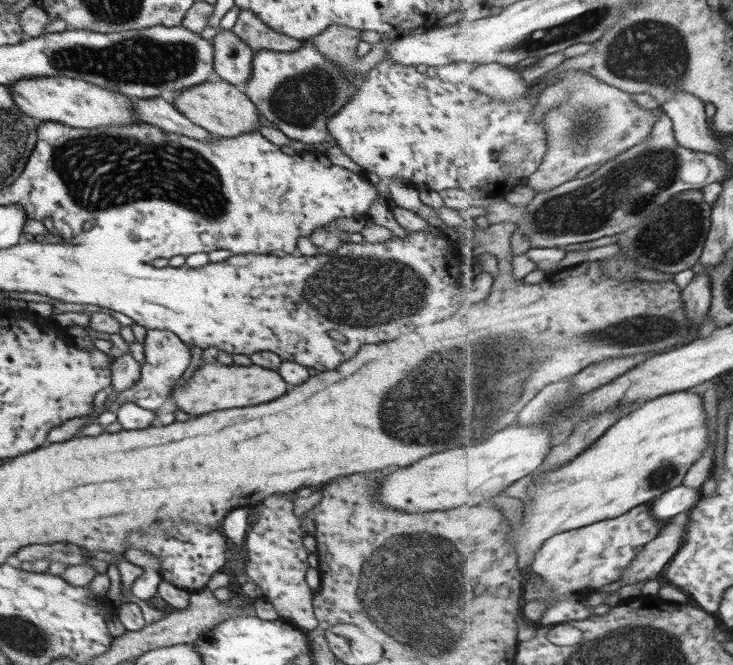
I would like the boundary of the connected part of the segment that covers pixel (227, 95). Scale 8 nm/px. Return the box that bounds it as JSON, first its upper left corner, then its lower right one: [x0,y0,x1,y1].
[172,80,262,138]

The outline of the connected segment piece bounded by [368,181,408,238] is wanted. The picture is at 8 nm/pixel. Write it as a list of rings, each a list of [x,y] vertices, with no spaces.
[[[379,182],[375,187],[378,196],[375,202],[370,205],[368,212],[369,221],[380,227],[390,229],[398,238],[404,238],[408,232],[394,219],[393,209],[397,204],[391,195],[387,182]]]

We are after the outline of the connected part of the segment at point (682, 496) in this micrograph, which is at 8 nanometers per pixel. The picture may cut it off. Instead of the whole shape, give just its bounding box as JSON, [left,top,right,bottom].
[653,486,700,524]

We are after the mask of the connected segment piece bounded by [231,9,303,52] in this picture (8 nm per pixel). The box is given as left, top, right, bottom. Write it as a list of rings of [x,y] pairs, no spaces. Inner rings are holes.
[[[240,9],[237,21],[231,29],[253,51],[270,49],[288,52],[298,50],[303,41],[272,30],[264,24],[251,10]]]

